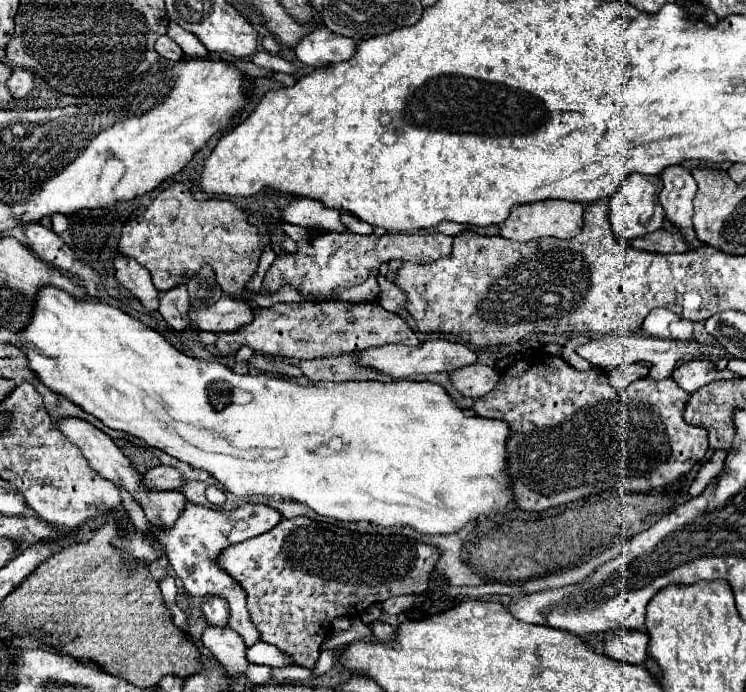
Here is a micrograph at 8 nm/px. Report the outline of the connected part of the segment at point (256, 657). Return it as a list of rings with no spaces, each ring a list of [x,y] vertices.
[[[260,640],[256,646],[248,648],[248,660],[252,664],[268,664],[268,666],[274,666],[274,668],[282,668],[282,666],[292,666],[294,660],[286,658],[288,654],[284,654],[282,650],[270,646],[268,642]]]

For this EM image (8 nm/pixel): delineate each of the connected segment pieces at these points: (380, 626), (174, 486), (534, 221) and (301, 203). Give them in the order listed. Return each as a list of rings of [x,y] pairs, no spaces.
[[[374,622],[372,632],[380,642],[388,642],[388,640],[392,640],[396,636],[396,630],[388,622]]]
[[[156,466],[152,470],[148,470],[144,474],[144,482],[142,482],[146,488],[150,490],[158,490],[158,492],[164,492],[164,490],[178,490],[182,484],[184,484],[184,478],[178,474],[176,468],[170,468],[170,466]]]
[[[540,200],[532,204],[518,204],[510,210],[510,216],[498,226],[500,236],[510,240],[534,240],[542,236],[554,238],[572,238],[582,228],[582,204],[580,202],[566,202],[566,200]]]
[[[292,196],[284,208],[280,208],[280,216],[284,222],[304,226],[308,230],[320,232],[342,232],[346,226],[340,222],[340,212],[322,206],[322,202],[314,202],[312,198],[296,198]]]

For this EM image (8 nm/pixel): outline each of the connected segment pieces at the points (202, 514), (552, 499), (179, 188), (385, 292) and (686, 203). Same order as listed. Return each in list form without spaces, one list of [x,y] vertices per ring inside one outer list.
[[[186,504],[184,512],[176,520],[176,524],[170,530],[156,532],[160,546],[166,550],[170,566],[174,568],[176,576],[182,580],[184,588],[192,596],[202,596],[202,594],[216,594],[226,598],[230,606],[230,624],[234,632],[238,632],[244,638],[246,646],[252,646],[260,640],[260,632],[256,630],[254,622],[250,620],[248,608],[246,608],[246,592],[242,586],[236,584],[222,568],[214,564],[214,558],[218,556],[220,550],[224,550],[230,544],[244,542],[248,538],[260,536],[274,528],[282,520],[282,514],[278,510],[272,510],[266,504],[246,504],[234,510],[216,510],[208,506],[196,506],[196,504]]]
[[[542,354],[510,366],[502,374],[496,390],[474,402],[474,412],[484,418],[500,418],[510,424],[512,434],[508,438],[508,462],[510,476],[514,478],[514,502],[522,510],[540,512],[606,490],[648,492],[686,476],[708,450],[708,430],[684,420],[688,400],[690,394],[672,378],[640,378],[624,390],[616,390],[610,384],[608,374],[600,368],[578,372],[560,356]]]
[[[174,182],[162,190],[141,215],[122,228],[118,250],[124,256],[138,260],[140,266],[152,274],[160,292],[162,288],[166,292],[168,288],[186,282],[186,276],[196,274],[202,264],[210,264],[216,268],[216,274],[224,278],[224,292],[238,296],[246,290],[248,278],[256,272],[260,252],[272,242],[272,238],[258,236],[260,234],[250,226],[246,212],[236,204],[224,200],[196,200],[186,184]]]
[[[378,276],[380,284],[380,306],[388,312],[402,312],[408,306],[408,294],[400,290],[394,282],[388,282],[384,276]]]
[[[680,164],[668,166],[662,170],[660,178],[664,184],[660,202],[666,208],[666,219],[678,226],[690,248],[698,248],[700,242],[692,230],[692,201],[696,194],[696,182],[690,170]]]

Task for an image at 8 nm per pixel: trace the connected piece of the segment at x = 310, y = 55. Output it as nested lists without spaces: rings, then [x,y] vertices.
[[[326,26],[320,30],[310,32],[304,36],[296,46],[294,52],[302,64],[308,66],[328,66],[332,62],[344,62],[352,58],[352,52],[356,48],[356,42],[348,36],[338,36]]]

